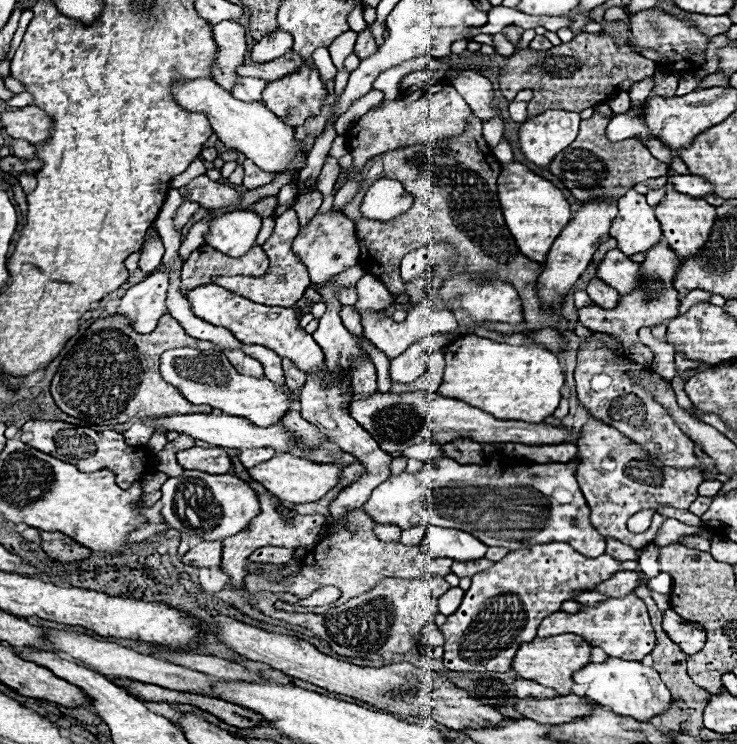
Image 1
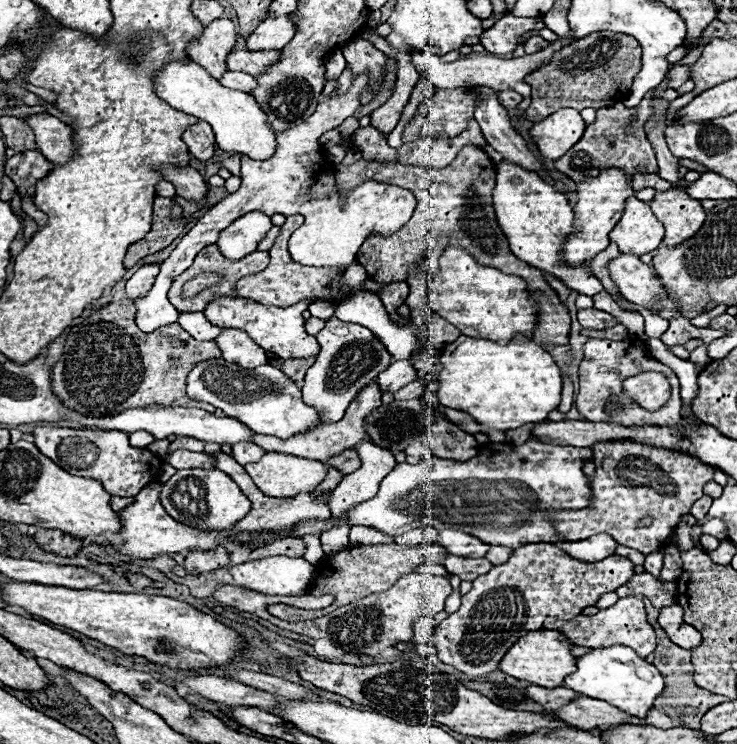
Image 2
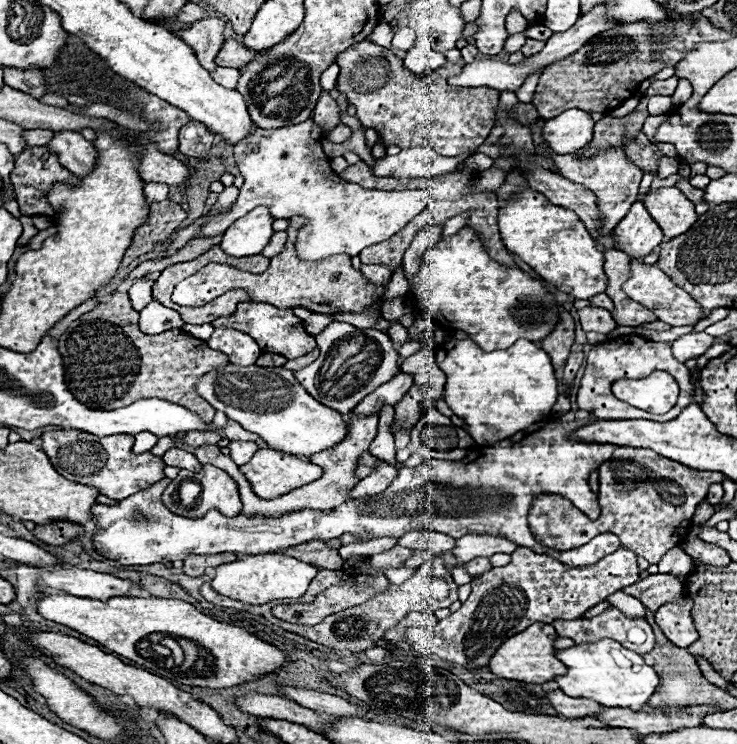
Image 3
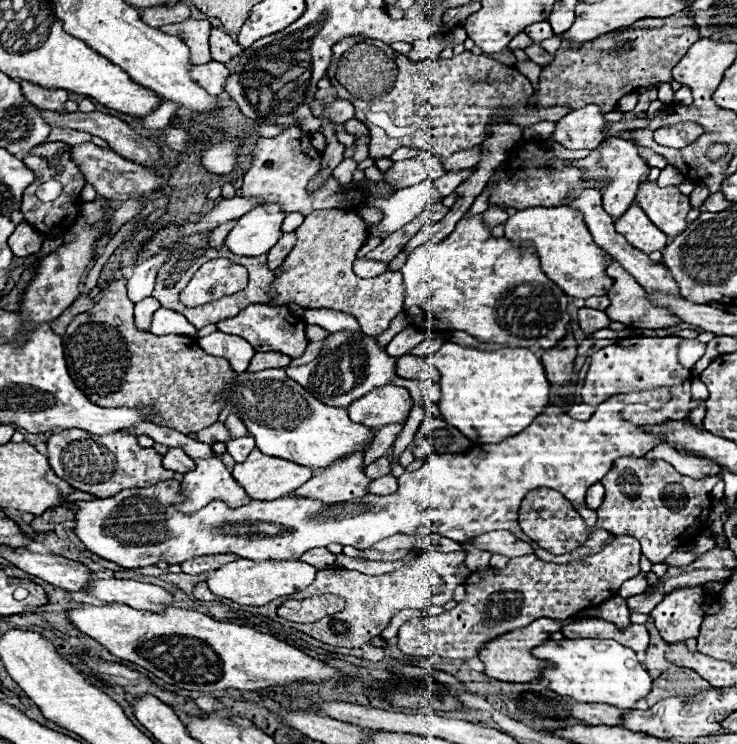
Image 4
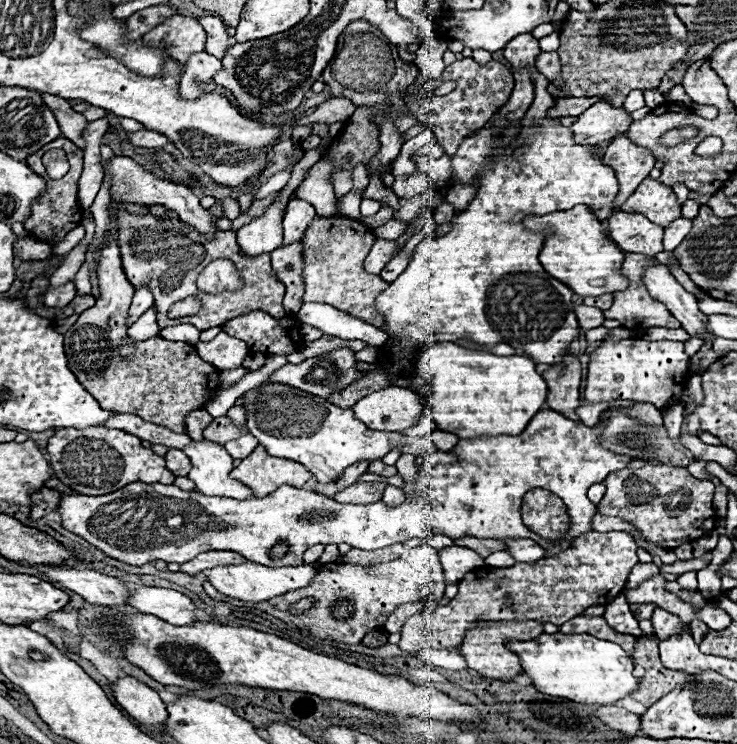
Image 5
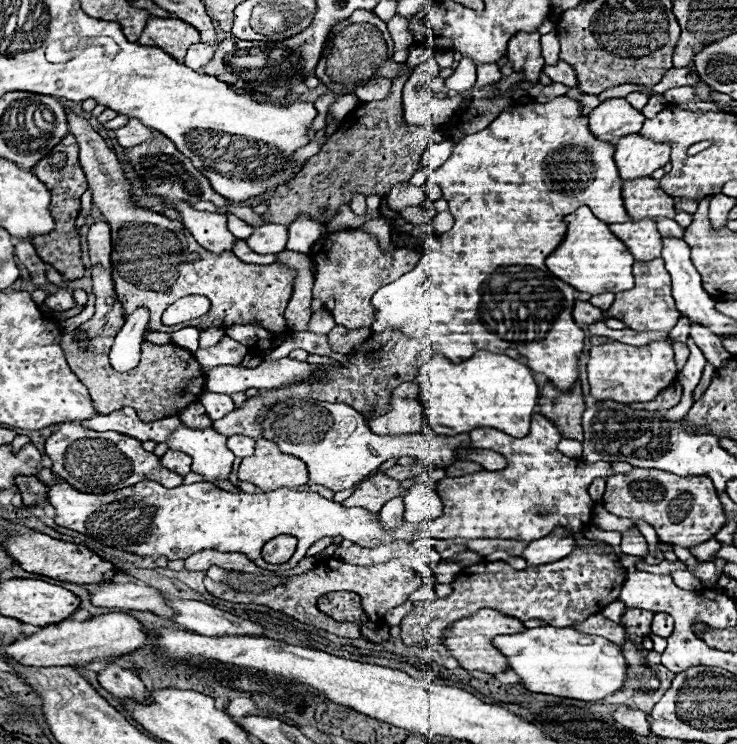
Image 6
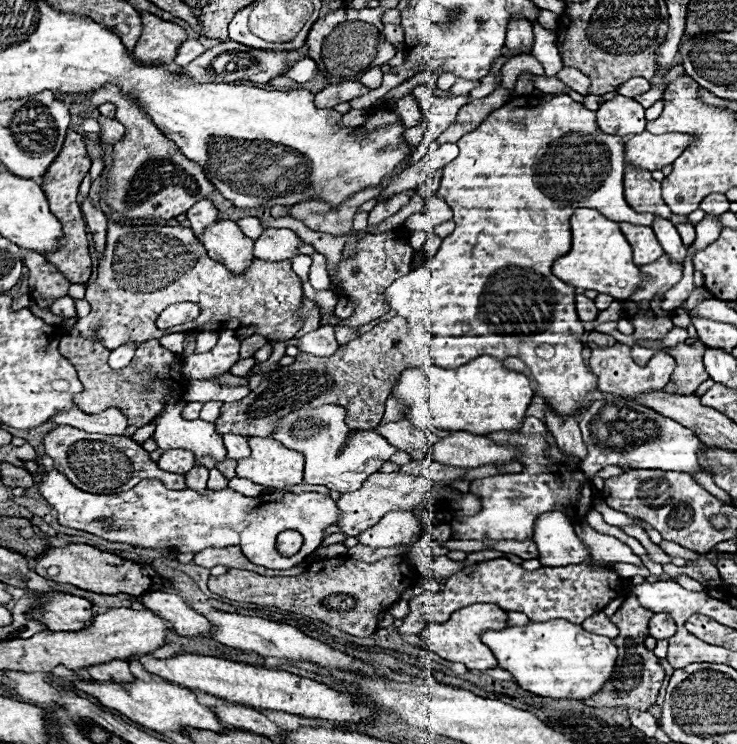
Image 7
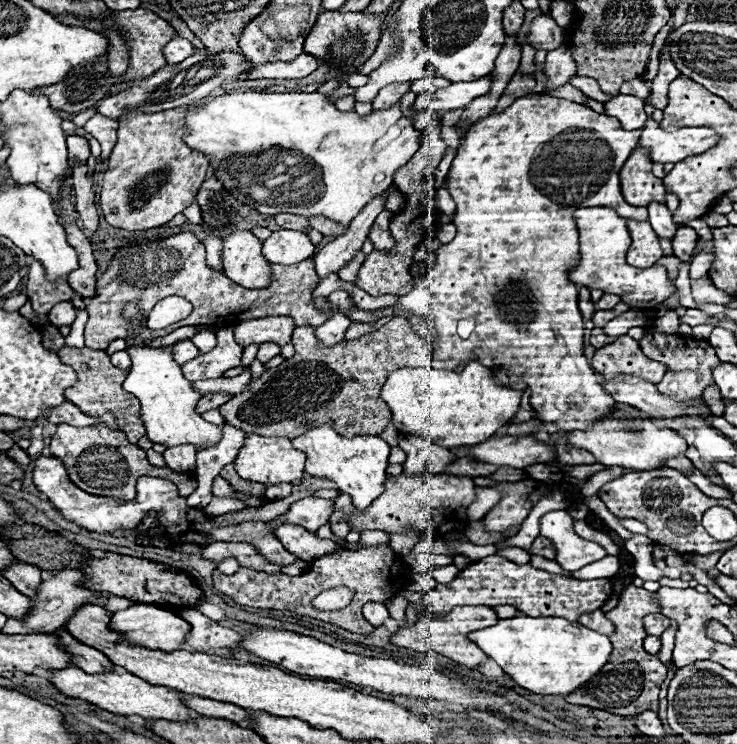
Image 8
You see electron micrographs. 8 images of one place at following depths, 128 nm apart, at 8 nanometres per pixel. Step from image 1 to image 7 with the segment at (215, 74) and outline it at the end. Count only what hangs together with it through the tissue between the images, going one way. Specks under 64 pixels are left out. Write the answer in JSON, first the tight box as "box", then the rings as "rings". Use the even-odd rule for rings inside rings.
{"box":[134,12,188,64],"rings":[[[140,12],[140,18],[142,36],[134,48],[134,58],[140,64],[170,64],[178,46],[188,38],[186,30],[150,12]]]}

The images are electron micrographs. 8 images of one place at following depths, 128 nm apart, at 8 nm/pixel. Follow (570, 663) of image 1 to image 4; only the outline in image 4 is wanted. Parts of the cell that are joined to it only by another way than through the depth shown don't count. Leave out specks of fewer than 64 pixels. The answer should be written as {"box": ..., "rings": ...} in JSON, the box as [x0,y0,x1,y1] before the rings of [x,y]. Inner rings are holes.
{"box":[478,620,562,684],"rings":[[[534,620],[530,626],[516,628],[514,632],[506,632],[506,636],[498,636],[498,640],[490,640],[490,644],[486,644],[482,652],[478,652],[480,662],[484,662],[484,674],[500,682],[518,682],[518,684],[538,678],[544,662],[536,660],[530,654],[530,650],[546,642],[550,634],[558,632],[560,628],[562,628],[562,622],[556,622],[556,620]]]}

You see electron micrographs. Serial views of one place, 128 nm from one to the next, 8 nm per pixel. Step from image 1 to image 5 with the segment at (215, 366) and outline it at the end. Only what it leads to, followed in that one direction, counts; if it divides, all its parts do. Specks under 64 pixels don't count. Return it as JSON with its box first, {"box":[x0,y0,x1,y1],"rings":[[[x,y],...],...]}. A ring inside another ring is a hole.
{"box":[242,384,436,484],"rings":[[[262,384],[242,396],[246,408],[246,428],[254,434],[270,456],[288,458],[304,464],[320,484],[330,484],[342,478],[344,470],[356,462],[374,462],[384,458],[390,450],[400,448],[402,454],[430,456],[436,452],[434,442],[398,432],[378,432],[366,428],[364,422],[354,418],[352,408],[338,408],[328,400],[302,392],[284,384]]]}

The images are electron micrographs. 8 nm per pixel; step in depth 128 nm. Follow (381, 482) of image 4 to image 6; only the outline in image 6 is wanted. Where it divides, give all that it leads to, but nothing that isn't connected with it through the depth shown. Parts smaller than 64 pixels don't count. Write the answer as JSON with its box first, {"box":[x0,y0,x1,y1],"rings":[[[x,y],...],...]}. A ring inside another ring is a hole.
{"box":[380,498,404,530],"rings":[[[392,498],[392,500],[388,500],[382,506],[380,522],[382,522],[382,528],[386,528],[386,530],[398,528],[398,524],[404,522],[404,504],[402,504],[402,498]]]}

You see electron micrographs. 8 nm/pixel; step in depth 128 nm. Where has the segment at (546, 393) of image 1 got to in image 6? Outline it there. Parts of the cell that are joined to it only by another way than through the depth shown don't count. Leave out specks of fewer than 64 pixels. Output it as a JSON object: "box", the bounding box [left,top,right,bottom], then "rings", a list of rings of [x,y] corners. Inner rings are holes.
{"box":[414,350,538,438],"rings":[[[480,350],[472,358],[452,364],[440,354],[422,366],[414,378],[420,388],[420,404],[424,418],[436,434],[454,436],[472,432],[474,428],[496,428],[514,438],[522,438],[530,430],[530,418],[538,400],[538,386],[530,368],[506,354]]]}

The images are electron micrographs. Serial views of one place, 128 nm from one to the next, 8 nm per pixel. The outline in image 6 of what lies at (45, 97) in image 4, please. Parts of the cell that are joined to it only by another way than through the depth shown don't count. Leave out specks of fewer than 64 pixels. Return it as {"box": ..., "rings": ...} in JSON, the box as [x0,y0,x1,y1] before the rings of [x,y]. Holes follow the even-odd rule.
{"box":[66,108,294,333],"rings":[[[66,108],[70,134],[76,136],[80,146],[80,164],[88,176],[92,188],[92,202],[100,208],[106,222],[112,228],[112,268],[114,268],[114,290],[122,300],[124,318],[138,308],[150,310],[150,322],[146,330],[162,330],[172,333],[184,327],[228,328],[232,324],[262,324],[268,332],[284,332],[284,310],[294,290],[294,270],[284,264],[246,264],[232,252],[212,254],[204,250],[182,222],[170,220],[156,212],[138,208],[130,200],[130,182],[124,180],[122,166],[116,154],[106,142],[94,132],[88,120],[76,116]],[[200,294],[210,300],[210,314],[174,326],[160,322],[162,312],[180,300],[182,296]]]}

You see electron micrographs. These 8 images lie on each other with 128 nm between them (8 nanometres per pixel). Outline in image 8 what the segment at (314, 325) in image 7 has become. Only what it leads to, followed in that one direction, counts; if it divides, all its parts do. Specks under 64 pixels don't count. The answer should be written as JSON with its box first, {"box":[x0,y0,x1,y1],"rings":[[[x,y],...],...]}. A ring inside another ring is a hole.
{"box":[220,316,434,438],"rings":[[[394,316],[386,326],[380,330],[366,334],[358,340],[340,342],[334,346],[324,346],[316,338],[314,326],[298,326],[292,336],[292,344],[296,348],[296,354],[288,360],[284,360],[280,366],[264,370],[262,376],[252,378],[244,392],[236,394],[232,400],[228,400],[224,406],[220,406],[220,414],[224,416],[226,424],[234,424],[242,428],[246,434],[260,434],[260,436],[286,436],[294,438],[306,432],[310,424],[334,424],[342,436],[380,436],[386,426],[392,420],[392,412],[386,406],[386,402],[380,398],[382,384],[386,382],[386,376],[402,366],[424,366],[434,356],[434,344],[428,344],[422,336],[418,336],[408,320],[402,316]]]}

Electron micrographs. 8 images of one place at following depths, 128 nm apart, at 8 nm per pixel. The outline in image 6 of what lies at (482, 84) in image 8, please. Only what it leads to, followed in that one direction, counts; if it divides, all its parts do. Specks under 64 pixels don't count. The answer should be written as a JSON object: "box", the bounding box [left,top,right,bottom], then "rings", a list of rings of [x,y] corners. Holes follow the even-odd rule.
{"box":[452,58,476,92],"rings":[[[462,58],[452,76],[454,76],[454,92],[464,92],[466,88],[472,88],[476,84],[474,62],[468,58]]]}

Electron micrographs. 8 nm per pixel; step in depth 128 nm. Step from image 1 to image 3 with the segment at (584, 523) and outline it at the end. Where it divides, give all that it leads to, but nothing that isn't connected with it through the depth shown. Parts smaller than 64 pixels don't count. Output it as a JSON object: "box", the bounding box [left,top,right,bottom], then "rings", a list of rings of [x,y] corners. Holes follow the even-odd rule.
{"box":[94,418,620,566],"rings":[[[546,418],[492,446],[474,448],[466,460],[452,462],[428,458],[416,468],[400,468],[398,478],[382,494],[348,500],[342,506],[326,512],[304,508],[302,512],[286,512],[286,516],[270,516],[272,520],[266,520],[266,516],[242,514],[228,518],[214,508],[202,518],[176,516],[162,504],[162,486],[168,486],[168,478],[164,478],[152,488],[124,498],[114,506],[94,506],[94,550],[108,560],[120,562],[122,566],[148,566],[162,560],[184,560],[192,554],[276,554],[290,546],[312,540],[326,542],[342,534],[354,534],[358,542],[384,536],[400,538],[412,530],[428,528],[452,538],[460,538],[464,534],[504,536],[518,546],[534,548],[534,552],[546,552],[562,564],[590,566],[620,546],[618,536],[598,535],[584,546],[558,552],[540,546],[534,540],[526,520],[532,498],[544,492],[560,494],[580,508],[588,518],[598,518],[598,502],[588,488],[588,478],[592,470],[598,470],[602,462],[610,460],[610,454],[618,446],[576,440],[574,432],[582,424],[590,424],[590,420],[592,418],[556,422]]]}

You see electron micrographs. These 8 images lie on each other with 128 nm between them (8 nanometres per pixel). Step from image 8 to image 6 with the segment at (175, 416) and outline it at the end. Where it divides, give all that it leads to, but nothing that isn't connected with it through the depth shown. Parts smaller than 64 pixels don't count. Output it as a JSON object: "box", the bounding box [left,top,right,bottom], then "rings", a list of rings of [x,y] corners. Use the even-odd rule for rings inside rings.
{"box":[168,424,234,482],"rings":[[[184,424],[170,432],[168,448],[178,448],[192,456],[192,470],[202,474],[206,482],[228,480],[234,454],[226,448],[226,436],[212,428],[188,428]]]}

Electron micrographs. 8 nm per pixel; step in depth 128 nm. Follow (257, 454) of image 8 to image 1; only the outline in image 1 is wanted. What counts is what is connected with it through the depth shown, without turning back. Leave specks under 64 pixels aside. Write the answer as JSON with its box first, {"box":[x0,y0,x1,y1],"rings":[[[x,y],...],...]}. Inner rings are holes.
{"box":[248,452,340,504],"rings":[[[284,452],[284,454],[276,454],[274,458],[258,464],[254,468],[248,468],[248,474],[252,480],[262,484],[278,500],[290,502],[290,504],[304,504],[304,502],[320,500],[332,486],[336,486],[340,468],[336,464],[318,464],[318,462],[310,462],[306,458],[292,456],[290,452]]]}

